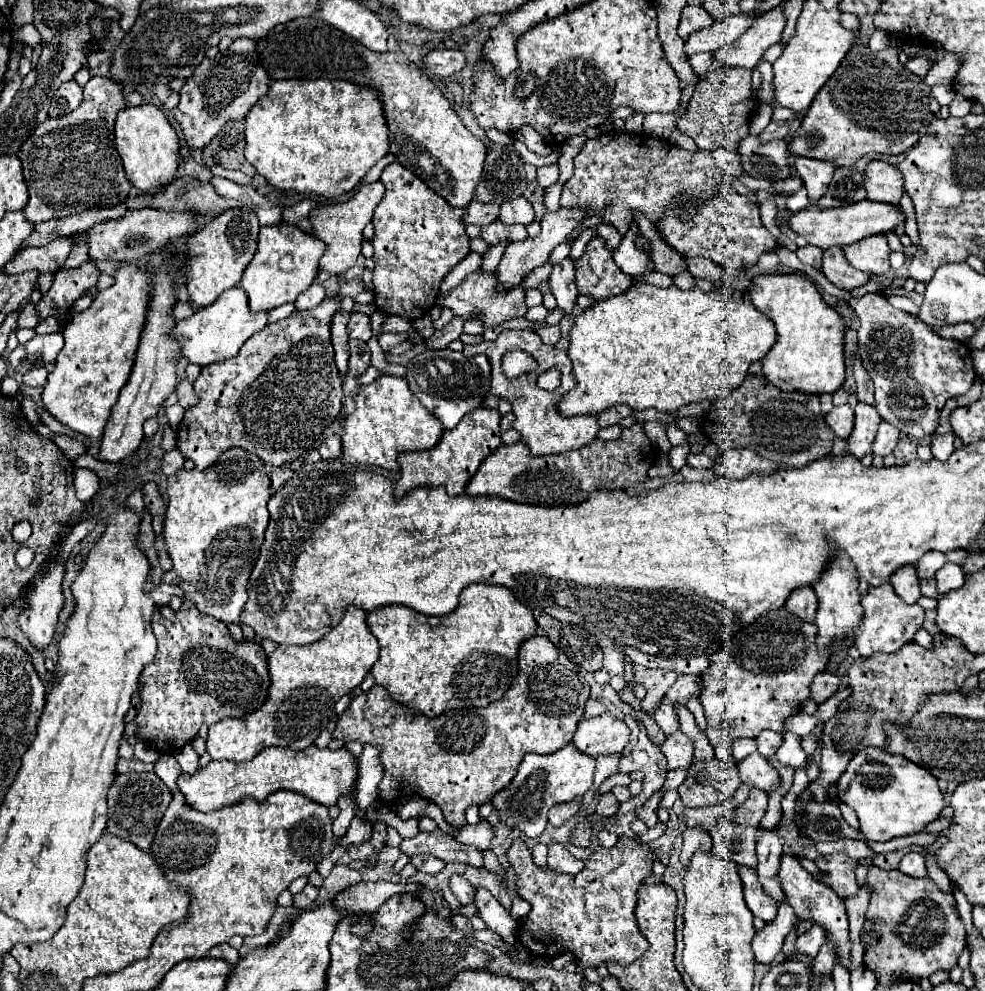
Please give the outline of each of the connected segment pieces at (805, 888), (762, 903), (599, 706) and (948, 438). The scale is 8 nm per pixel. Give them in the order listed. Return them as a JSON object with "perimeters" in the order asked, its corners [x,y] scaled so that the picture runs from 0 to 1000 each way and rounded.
{"perimeters":[[[[794,865],[792,869],[792,881],[790,887],[794,891],[794,897],[802,909],[802,913],[806,915],[806,921],[810,927],[826,927],[826,933],[835,933],[839,939],[839,952],[847,958],[847,964],[853,968],[853,974],[857,978],[863,978],[863,937],[861,937],[861,925],[859,925],[859,917],[855,907],[851,907],[851,903],[830,891],[820,879],[816,879],[812,875],[812,871],[808,869],[808,865]]],[[[751,875],[751,885],[753,885],[753,891],[755,891],[755,905],[757,905],[757,913],[759,917],[776,927],[778,931],[782,927],[786,927],[790,915],[786,913],[786,909],[776,901],[772,889],[770,889],[770,883],[768,883],[768,877],[759,877],[759,875]]],[[[599,703],[599,705],[595,707],[595,713],[593,713],[593,724],[595,724],[595,726],[601,726],[601,724],[611,721],[613,717],[615,717],[615,711],[613,711],[609,705]]],[[[966,437],[946,441],[944,453],[946,453],[948,463],[952,463],[952,465],[960,465],[960,463],[966,459],[966,455],[969,455],[969,443],[971,443],[971,441],[969,441]]]]}

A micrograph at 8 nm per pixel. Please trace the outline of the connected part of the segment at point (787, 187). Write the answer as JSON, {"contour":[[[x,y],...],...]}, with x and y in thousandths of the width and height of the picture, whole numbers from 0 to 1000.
{"contour":[[[806,177],[806,179],[800,179],[800,181],[796,181],[796,183],[790,183],[790,185],[786,185],[786,191],[788,191],[788,195],[798,195],[798,197],[806,197],[812,189],[814,189],[816,185],[814,185],[814,181],[810,179],[810,177]]]}

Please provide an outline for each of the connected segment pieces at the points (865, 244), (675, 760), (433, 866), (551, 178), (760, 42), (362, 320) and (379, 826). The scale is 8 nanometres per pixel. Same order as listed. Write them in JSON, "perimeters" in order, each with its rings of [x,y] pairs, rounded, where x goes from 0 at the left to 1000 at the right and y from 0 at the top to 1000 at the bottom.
{"perimeters":[[[[899,237],[879,239],[859,249],[857,255],[861,263],[873,273],[881,273],[885,277],[895,277],[904,273],[904,265],[902,265],[904,249],[899,245]]],[[[684,740],[680,742],[680,746],[676,746],[676,750],[670,754],[670,758],[676,762],[678,766],[678,776],[686,776],[686,774],[698,774],[703,770],[703,762],[705,762],[705,754],[703,754],[703,746],[698,746],[694,740]]],[[[420,863],[416,869],[424,879],[430,879],[430,881],[447,881],[453,873],[449,867],[441,863]]],[[[566,164],[556,166],[556,169],[546,169],[546,185],[548,189],[558,189],[560,185],[566,183]]],[[[786,7],[784,11],[772,15],[753,37],[731,47],[725,53],[725,58],[731,60],[733,66],[751,66],[763,70],[780,47],[792,43],[796,25],[798,25],[796,11],[792,7]]],[[[357,316],[355,318],[355,326],[353,326],[353,338],[355,338],[355,342],[374,344],[378,340],[376,320],[370,318],[370,316]]],[[[380,830],[380,845],[376,849],[382,857],[386,857],[392,851],[392,832],[390,830]]]]}

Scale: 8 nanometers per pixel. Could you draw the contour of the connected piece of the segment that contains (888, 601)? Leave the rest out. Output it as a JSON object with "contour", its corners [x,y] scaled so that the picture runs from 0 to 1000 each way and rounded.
{"contour":[[[904,588],[883,592],[879,602],[875,602],[875,615],[877,615],[875,633],[871,637],[871,645],[867,647],[867,653],[875,663],[883,663],[887,659],[910,659],[914,653],[918,653],[928,645],[928,639],[934,635],[938,627],[938,615],[932,608],[920,610],[910,600]]]}

